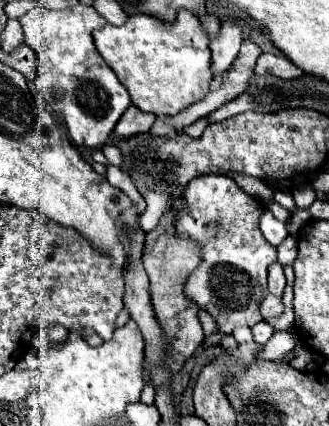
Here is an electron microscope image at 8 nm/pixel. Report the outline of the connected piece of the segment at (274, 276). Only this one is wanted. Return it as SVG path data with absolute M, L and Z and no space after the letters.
M272 263L270 269L268 269L268 291L272 295L276 295L276 297L282 297L284 287L286 287L286 277L284 277L282 265L280 263Z

